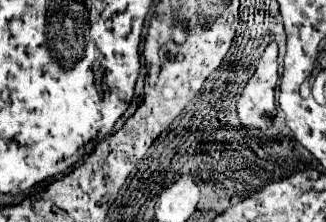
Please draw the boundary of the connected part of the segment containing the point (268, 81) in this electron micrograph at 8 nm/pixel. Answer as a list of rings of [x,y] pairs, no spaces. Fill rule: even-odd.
[[[272,41],[258,65],[254,77],[248,81],[246,89],[238,97],[238,117],[242,125],[254,125],[260,129],[266,129],[272,125],[272,119],[276,115],[276,103],[274,103],[274,87],[278,83],[278,45]]]

